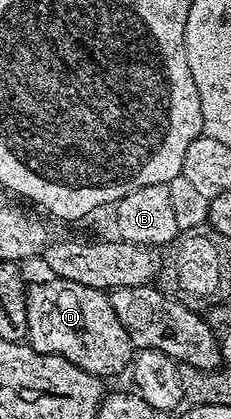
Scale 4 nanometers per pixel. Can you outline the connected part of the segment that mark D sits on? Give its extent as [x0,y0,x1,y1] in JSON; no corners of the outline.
[26,277,135,380]

